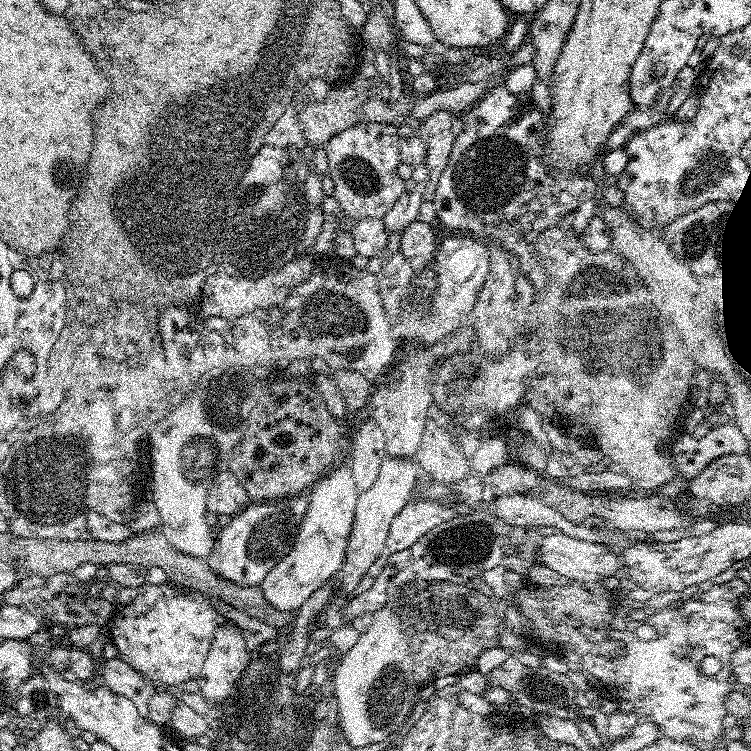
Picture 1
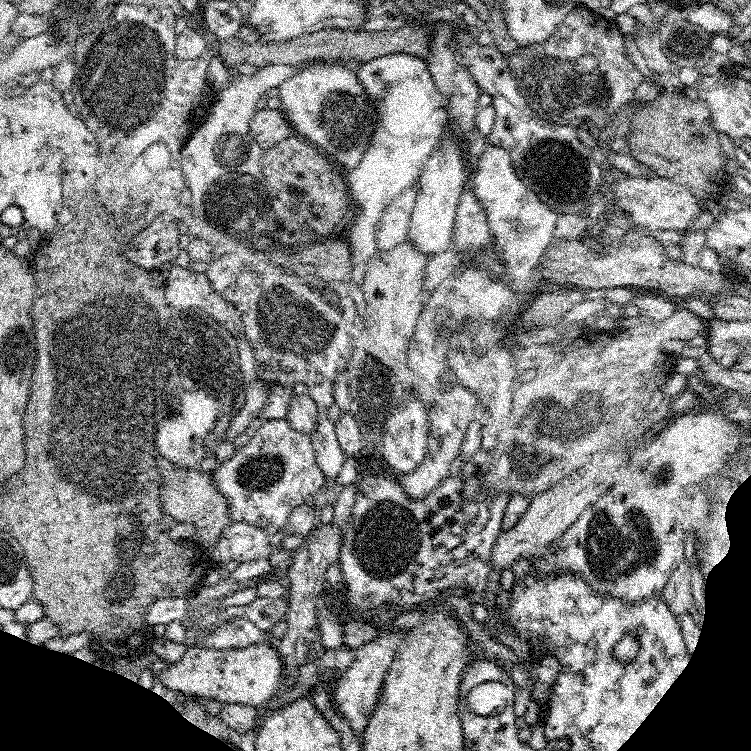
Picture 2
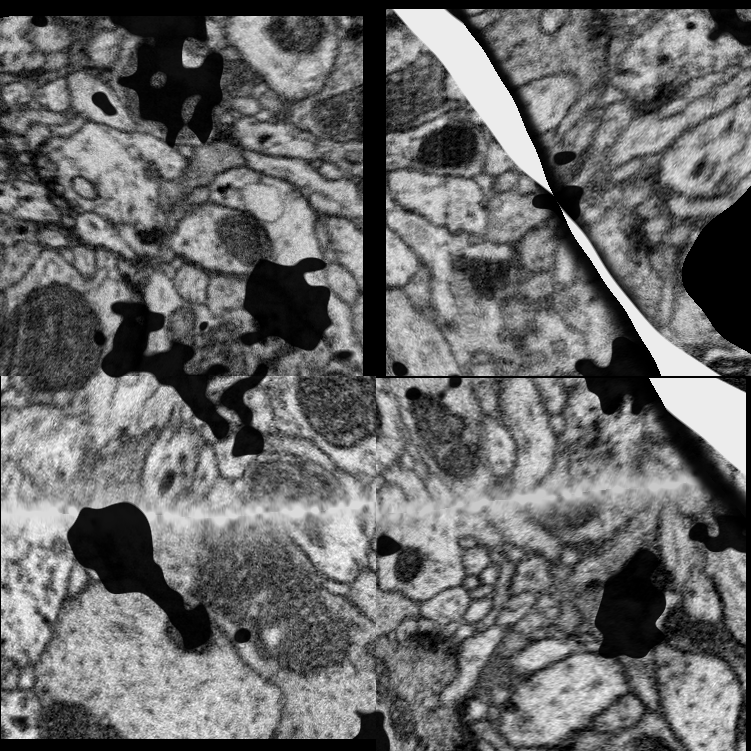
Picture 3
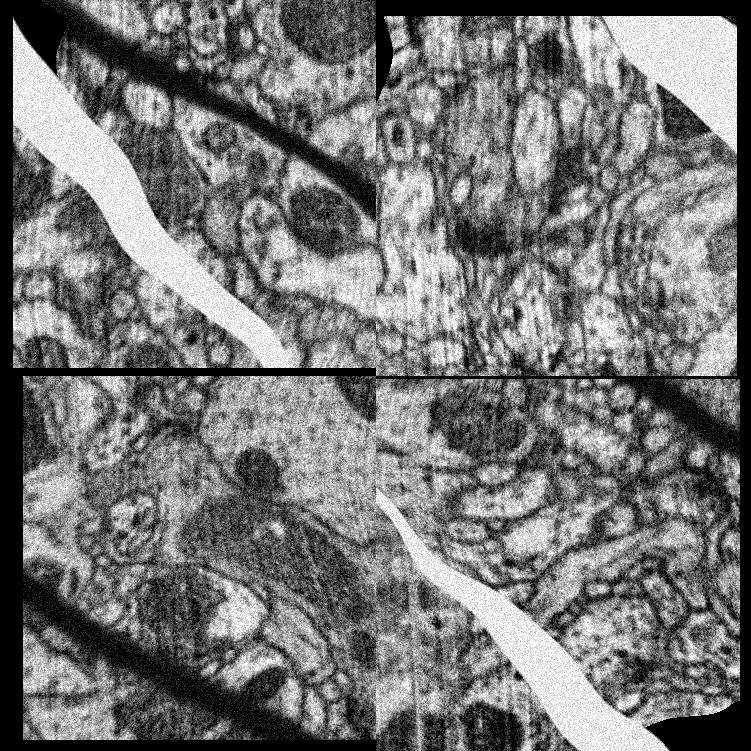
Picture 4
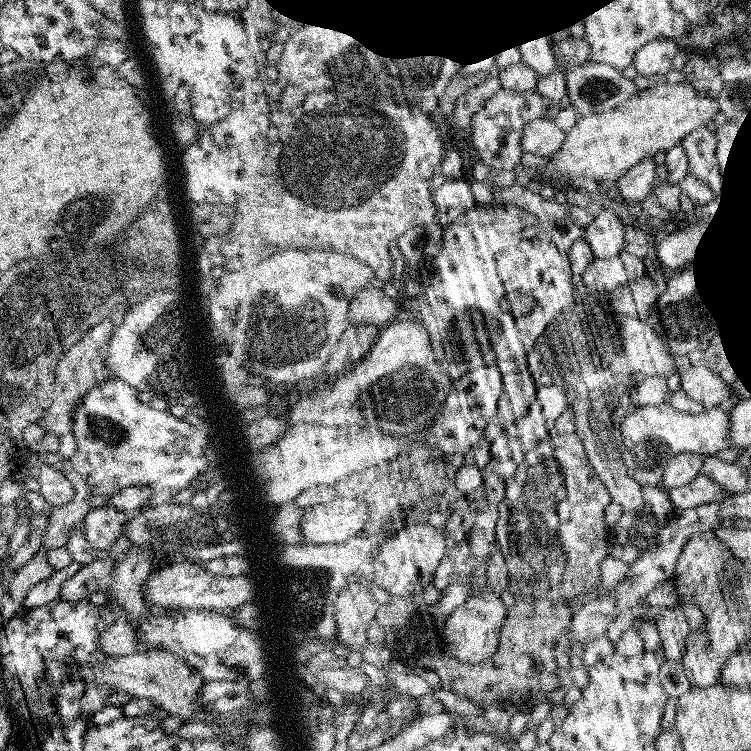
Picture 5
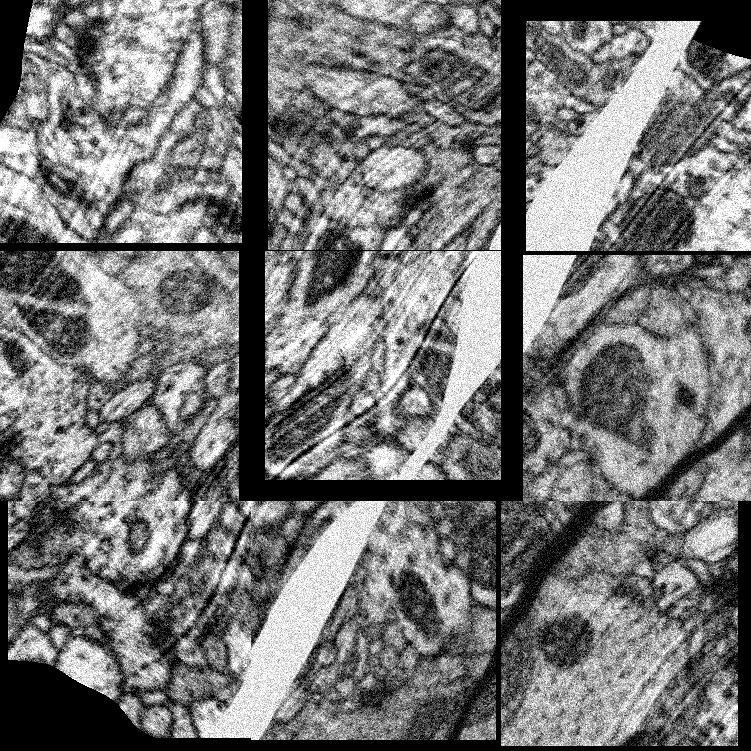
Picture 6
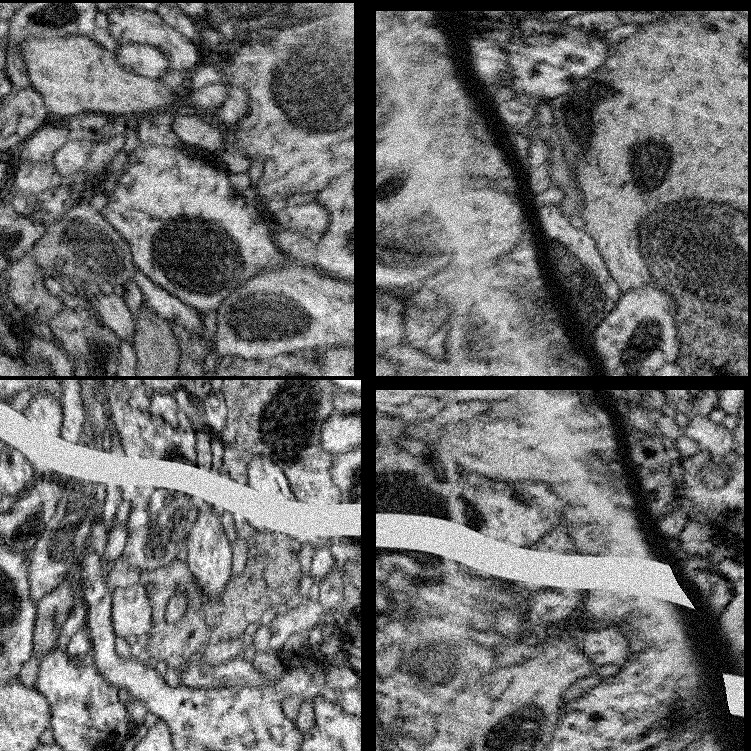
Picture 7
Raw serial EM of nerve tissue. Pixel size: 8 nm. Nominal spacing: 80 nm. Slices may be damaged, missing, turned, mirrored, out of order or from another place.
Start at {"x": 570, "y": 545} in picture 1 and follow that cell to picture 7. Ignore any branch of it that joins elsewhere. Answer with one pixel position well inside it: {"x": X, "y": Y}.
{"x": 205, "y": 546}

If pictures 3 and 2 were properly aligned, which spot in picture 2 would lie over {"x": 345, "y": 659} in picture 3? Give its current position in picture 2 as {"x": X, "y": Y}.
{"x": 96, "y": 510}

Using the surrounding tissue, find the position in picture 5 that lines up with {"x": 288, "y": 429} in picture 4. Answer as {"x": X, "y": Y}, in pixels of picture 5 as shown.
{"x": 58, "y": 166}

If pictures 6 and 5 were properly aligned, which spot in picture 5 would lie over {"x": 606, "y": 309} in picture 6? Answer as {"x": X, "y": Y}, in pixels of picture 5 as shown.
{"x": 351, "y": 356}

